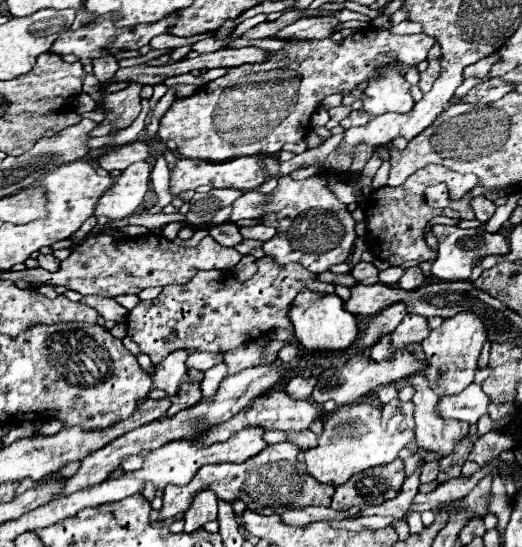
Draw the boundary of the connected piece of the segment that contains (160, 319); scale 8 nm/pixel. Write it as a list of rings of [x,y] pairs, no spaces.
[[[264,256],[256,260],[256,274],[250,280],[240,282],[232,270],[208,270],[198,272],[188,284],[184,286],[166,286],[154,300],[140,300],[136,308],[128,312],[126,326],[128,336],[140,344],[140,350],[150,356],[152,364],[160,364],[164,356],[168,356],[174,350],[190,350],[190,352],[214,352],[224,354],[228,350],[234,350],[250,340],[256,340],[276,328],[292,332],[292,322],[288,318],[288,310],[292,306],[292,300],[296,294],[310,290],[318,294],[332,294],[334,286],[324,284],[316,280],[316,274],[304,270],[300,264],[276,264],[272,258]]]

